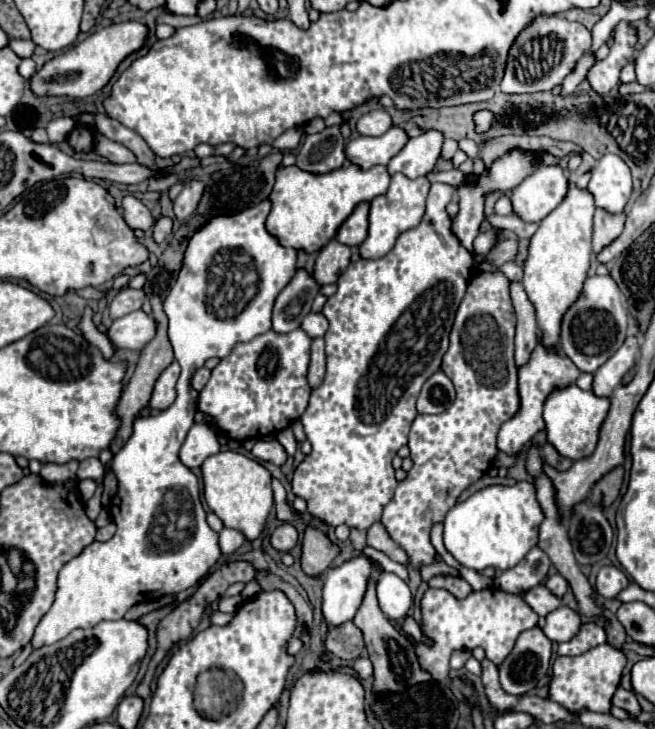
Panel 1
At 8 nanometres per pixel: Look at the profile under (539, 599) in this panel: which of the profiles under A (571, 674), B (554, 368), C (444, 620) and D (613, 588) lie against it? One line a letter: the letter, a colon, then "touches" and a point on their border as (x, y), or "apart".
A: apart
B: apart
C: touches (530, 606)
D: apart

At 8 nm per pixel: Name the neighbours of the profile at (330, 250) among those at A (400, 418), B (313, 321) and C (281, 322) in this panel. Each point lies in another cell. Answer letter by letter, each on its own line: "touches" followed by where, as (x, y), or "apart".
A: touches (342, 272)
B: apart
C: touches (315, 279)

